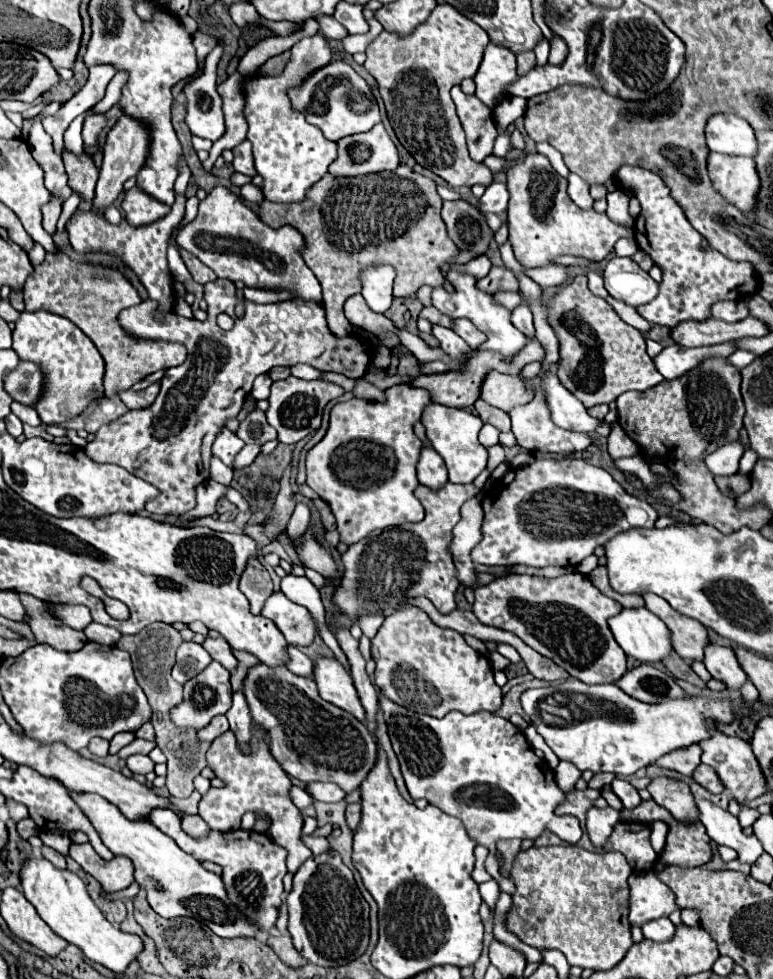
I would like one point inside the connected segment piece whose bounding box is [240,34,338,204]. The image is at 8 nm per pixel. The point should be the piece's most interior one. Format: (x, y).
(290, 154)

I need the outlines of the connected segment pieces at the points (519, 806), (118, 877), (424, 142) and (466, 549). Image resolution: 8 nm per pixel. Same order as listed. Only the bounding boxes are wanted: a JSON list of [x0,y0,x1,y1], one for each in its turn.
[[378,694,582,895],[70,844,134,892],[364,4,492,188],[450,498,482,587]]

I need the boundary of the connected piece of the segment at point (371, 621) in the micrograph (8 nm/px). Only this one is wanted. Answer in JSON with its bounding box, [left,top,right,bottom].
[358,614,384,638]

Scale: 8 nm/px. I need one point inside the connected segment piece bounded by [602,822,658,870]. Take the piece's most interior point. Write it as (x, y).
(635, 846)

